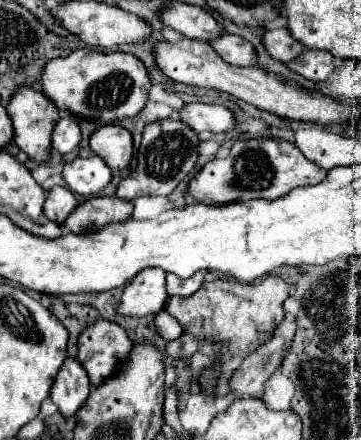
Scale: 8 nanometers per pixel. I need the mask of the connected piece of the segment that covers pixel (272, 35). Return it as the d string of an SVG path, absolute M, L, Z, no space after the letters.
M279 28L279 30L267 30L263 34L263 46L267 50L267 54L279 62L289 62L295 56L299 56L305 48L303 44L299 44L297 40L291 38L291 34L287 32L287 28Z

